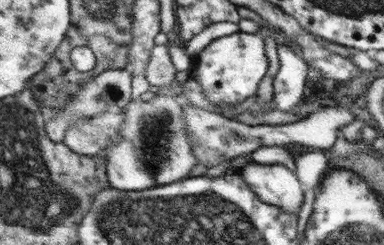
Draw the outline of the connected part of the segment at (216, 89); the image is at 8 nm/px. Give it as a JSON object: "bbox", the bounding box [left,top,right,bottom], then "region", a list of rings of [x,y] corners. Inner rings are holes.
{"bbox":[194,31,268,111],"region":[[[242,31],[219,37],[211,41],[196,57],[197,73],[194,79],[204,89],[204,95],[210,103],[222,111],[242,103],[259,89],[262,77],[268,72],[268,59],[262,59],[262,39],[258,33]],[[224,104],[225,107],[221,107]]]}

